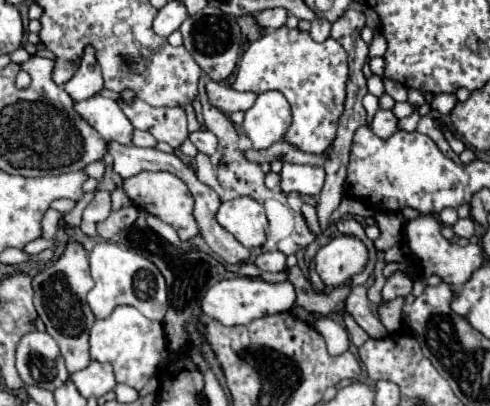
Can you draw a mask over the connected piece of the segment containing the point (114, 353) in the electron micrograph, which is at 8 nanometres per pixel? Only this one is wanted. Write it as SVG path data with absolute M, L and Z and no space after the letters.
M118 306L114 312L104 318L96 320L90 330L90 354L96 362L110 362L114 366L116 382L124 382L136 390L154 376L162 352L166 348L166 334L160 322L148 320L132 306Z

